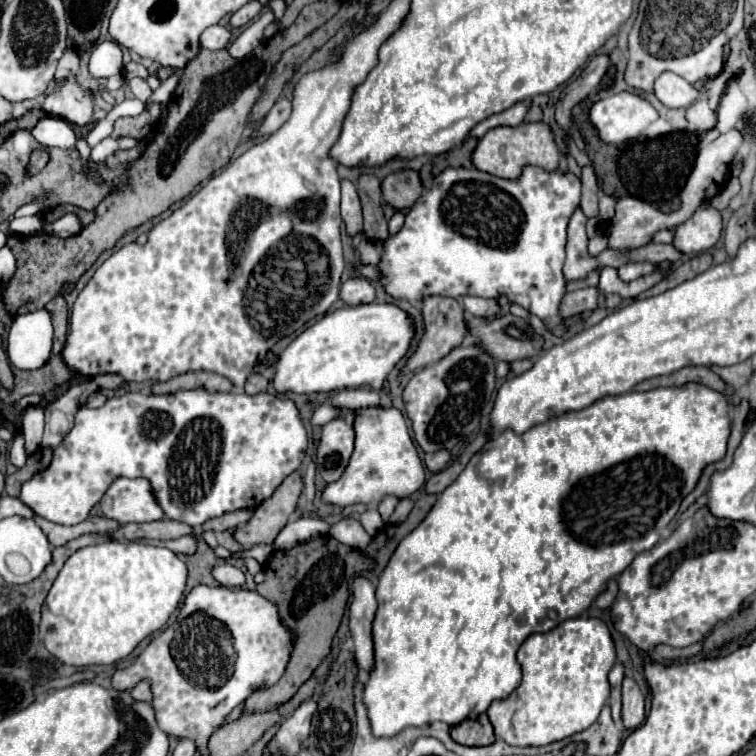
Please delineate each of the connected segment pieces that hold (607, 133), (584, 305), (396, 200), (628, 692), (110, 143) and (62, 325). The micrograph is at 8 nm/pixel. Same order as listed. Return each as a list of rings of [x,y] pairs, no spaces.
[[[631,92],[605,96],[589,110],[589,120],[597,128],[599,138],[607,144],[621,144],[637,138],[657,118],[657,110]]]
[[[583,288],[577,292],[569,292],[565,296],[565,300],[561,302],[561,316],[563,318],[571,318],[579,312],[587,312],[587,310],[595,310],[597,308],[597,288]]]
[[[415,170],[393,172],[381,182],[381,194],[385,202],[395,210],[411,208],[415,200],[421,196],[421,192],[423,192],[423,186]]]
[[[633,678],[623,680],[623,724],[627,730],[635,730],[645,720],[645,698]]]
[[[109,136],[109,138],[101,140],[97,146],[93,146],[91,149],[91,160],[93,162],[103,162],[109,154],[113,154],[117,150],[119,150],[119,140],[113,138],[113,136]]]
[[[63,296],[53,298],[45,306],[45,310],[51,312],[51,318],[53,318],[53,350],[51,350],[51,356],[57,356],[63,350],[65,336],[67,336],[67,316],[69,316],[69,312],[67,312],[65,298]]]

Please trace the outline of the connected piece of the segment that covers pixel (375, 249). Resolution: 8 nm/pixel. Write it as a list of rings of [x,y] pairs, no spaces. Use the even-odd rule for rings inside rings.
[[[365,238],[361,240],[359,244],[359,262],[365,266],[365,264],[371,264],[371,266],[377,266],[381,262],[381,256],[383,256],[383,244],[373,244],[373,242],[365,242]]]

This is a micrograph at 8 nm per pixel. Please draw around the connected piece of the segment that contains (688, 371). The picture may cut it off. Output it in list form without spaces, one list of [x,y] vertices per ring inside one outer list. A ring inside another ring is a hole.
[[[689,366],[689,368],[683,368],[679,372],[673,372],[671,374],[671,380],[673,380],[673,386],[683,386],[687,382],[699,382],[703,386],[709,386],[713,390],[725,390],[725,384],[723,380],[711,372],[707,366]]]

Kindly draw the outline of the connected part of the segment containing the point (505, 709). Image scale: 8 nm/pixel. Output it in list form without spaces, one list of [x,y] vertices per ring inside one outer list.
[[[569,618],[551,632],[531,634],[519,648],[517,660],[523,670],[521,686],[509,698],[493,702],[487,710],[489,718],[481,714],[475,720],[453,726],[451,738],[455,742],[463,746],[489,746],[497,736],[509,746],[547,746],[589,728],[599,718],[609,698],[607,674],[615,664],[615,646],[603,620]]]

